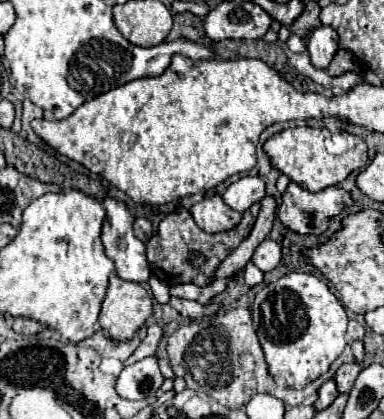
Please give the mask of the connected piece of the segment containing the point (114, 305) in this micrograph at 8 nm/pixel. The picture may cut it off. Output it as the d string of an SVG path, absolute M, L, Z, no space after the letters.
M111 274L109 278L111 278L111 282L109 282L109 288L107 288L107 296L103 300L103 308L101 308L101 314L99 314L99 324L111 338L129 340L129 338L135 336L135 332L151 316L151 296L137 282L121 280L117 274Z

